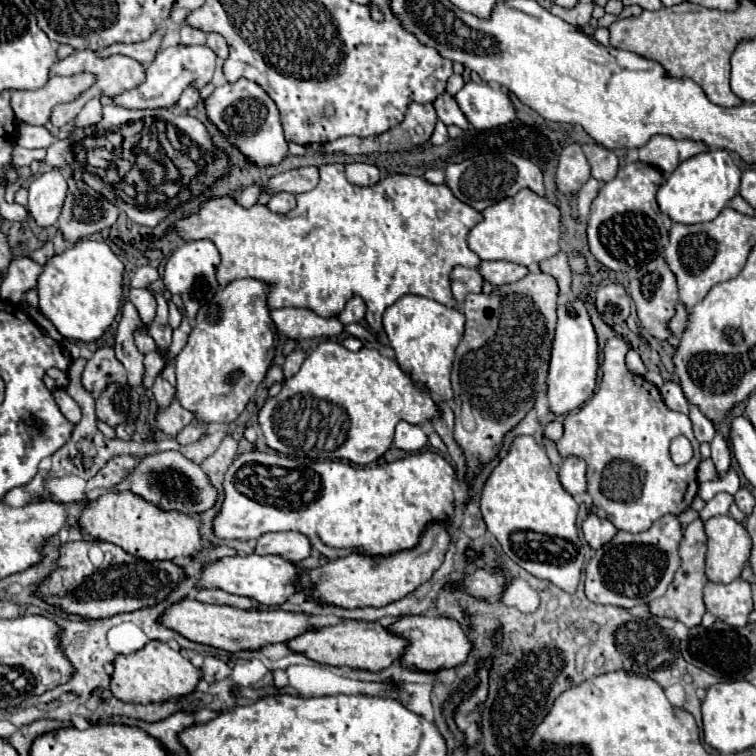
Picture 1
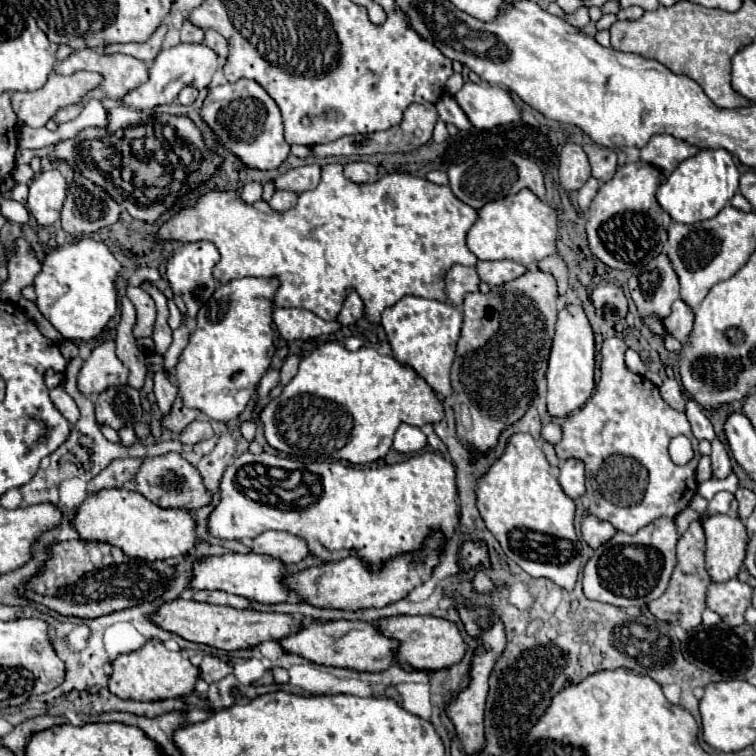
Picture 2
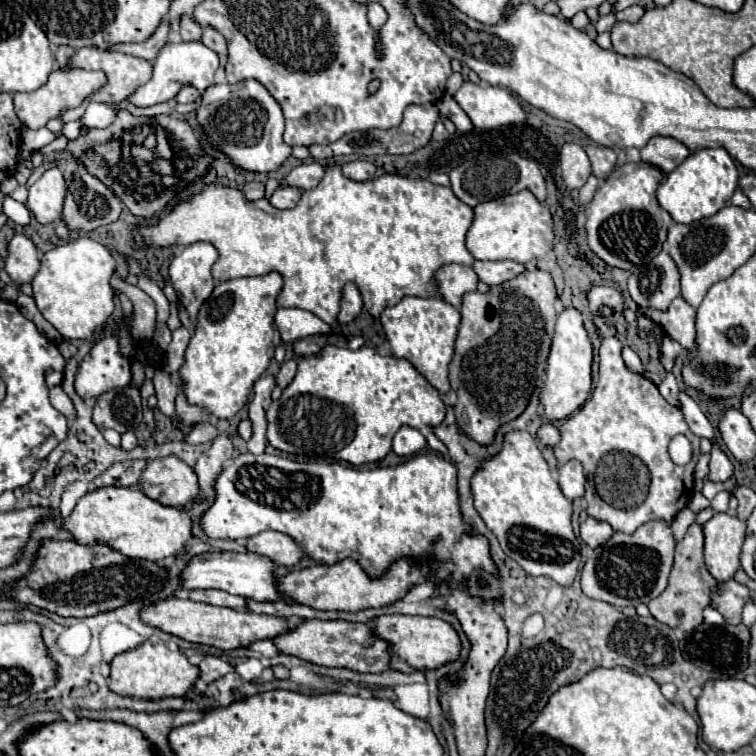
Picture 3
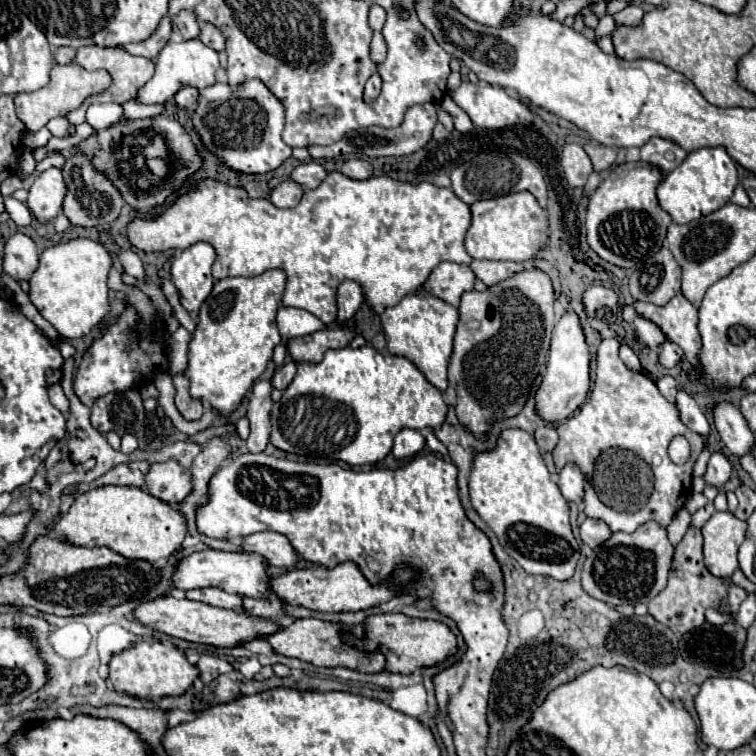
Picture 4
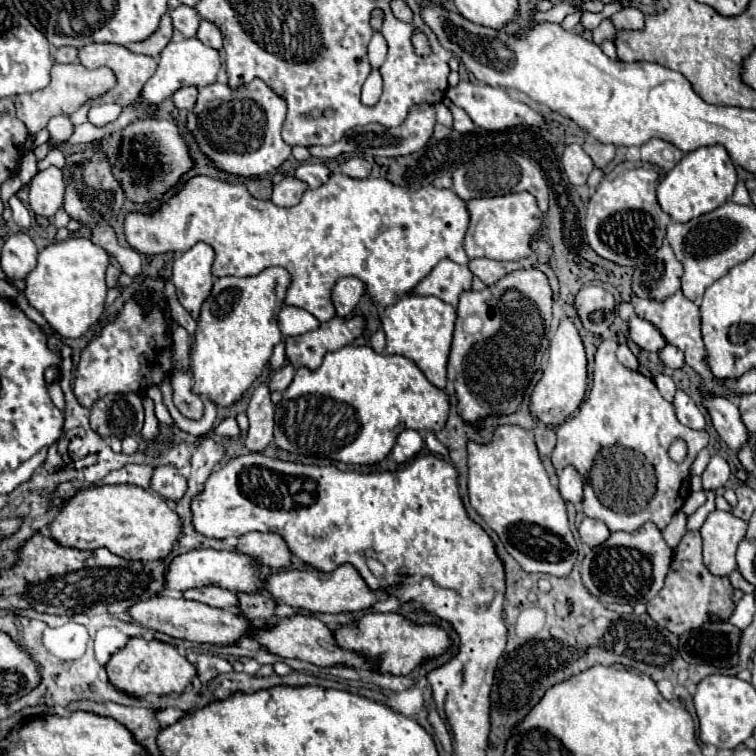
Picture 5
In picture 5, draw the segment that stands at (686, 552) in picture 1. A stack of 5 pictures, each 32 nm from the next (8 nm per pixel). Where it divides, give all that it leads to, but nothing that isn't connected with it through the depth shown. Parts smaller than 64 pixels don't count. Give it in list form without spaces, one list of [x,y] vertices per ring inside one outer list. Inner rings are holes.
[[[686,532],[674,552],[674,560],[664,580],[664,588],[646,606],[648,606],[650,618],[656,620],[656,624],[680,636],[692,628],[700,628],[700,624],[706,624],[712,618],[718,618],[718,622],[728,620],[736,608],[732,600],[732,592],[734,588],[730,580],[722,576],[712,576],[706,564],[702,562],[700,532]]]

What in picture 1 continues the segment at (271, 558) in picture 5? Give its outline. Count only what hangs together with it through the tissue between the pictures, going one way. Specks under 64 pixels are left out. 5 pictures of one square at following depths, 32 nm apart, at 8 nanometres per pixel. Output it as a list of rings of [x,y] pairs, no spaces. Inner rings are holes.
[[[268,532],[256,540],[254,552],[284,556],[284,560],[296,564],[308,558],[312,548],[310,548],[308,538],[298,532]]]

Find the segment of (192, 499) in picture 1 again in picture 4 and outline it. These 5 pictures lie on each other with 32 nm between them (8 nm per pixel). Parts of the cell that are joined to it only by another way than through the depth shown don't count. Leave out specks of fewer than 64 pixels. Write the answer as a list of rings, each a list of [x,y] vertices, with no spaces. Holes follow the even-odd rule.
[[[168,460],[164,464],[150,466],[150,472],[146,476],[146,490],[152,496],[156,496],[164,502],[178,504],[186,498],[190,488],[192,488],[190,476],[184,472],[184,468],[180,464]]]

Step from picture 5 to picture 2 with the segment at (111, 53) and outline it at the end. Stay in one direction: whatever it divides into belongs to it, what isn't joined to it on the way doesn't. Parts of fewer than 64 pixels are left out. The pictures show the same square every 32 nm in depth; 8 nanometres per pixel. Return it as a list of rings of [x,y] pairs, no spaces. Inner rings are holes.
[[[94,48],[78,50],[78,52],[70,54],[62,64],[56,64],[56,68],[54,68],[54,72],[58,72],[58,74],[72,74],[72,72],[76,72],[76,70],[100,72],[100,74],[104,76],[104,82],[102,82],[98,88],[94,88],[92,92],[88,92],[88,94],[84,96],[84,100],[80,102],[80,106],[76,104],[76,106],[66,106],[66,108],[58,110],[58,114],[54,116],[54,120],[56,120],[58,124],[68,122],[68,120],[74,120],[74,118],[84,110],[86,102],[92,100],[92,98],[96,98],[96,100],[104,100],[104,98],[122,100],[128,92],[132,92],[134,88],[138,88],[140,84],[144,84],[144,80],[148,80],[148,64],[144,64],[142,60],[136,60],[136,58],[124,56],[124,54],[104,54],[104,52],[98,52],[98,50],[94,50]]]

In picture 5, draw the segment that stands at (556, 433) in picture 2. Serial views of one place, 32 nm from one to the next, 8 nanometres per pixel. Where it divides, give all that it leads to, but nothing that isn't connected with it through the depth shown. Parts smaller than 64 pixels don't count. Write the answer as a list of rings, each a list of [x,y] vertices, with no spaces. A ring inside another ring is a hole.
[[[536,426],[534,428],[534,438],[536,438],[536,448],[540,452],[540,458],[548,458],[556,446],[556,432],[548,426]]]

